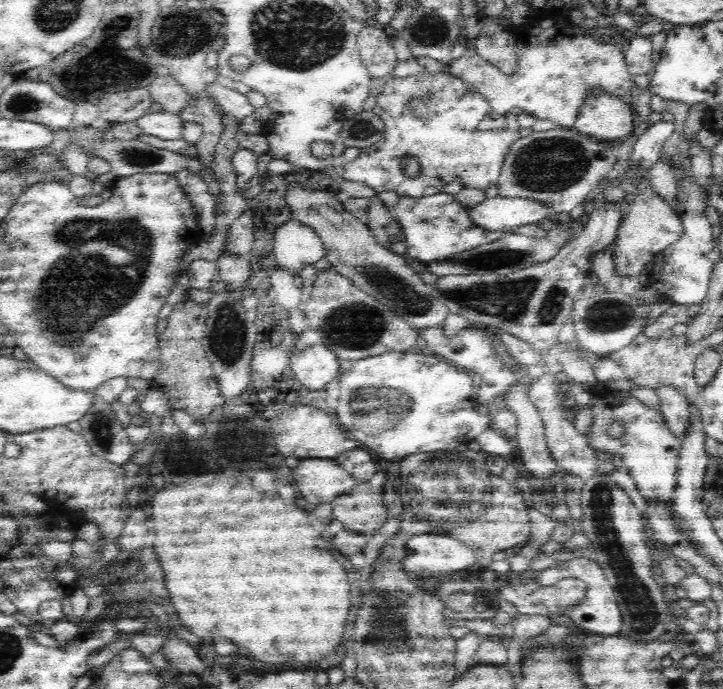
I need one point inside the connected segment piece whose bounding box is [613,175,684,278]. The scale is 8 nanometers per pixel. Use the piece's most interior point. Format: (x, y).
(651, 225)

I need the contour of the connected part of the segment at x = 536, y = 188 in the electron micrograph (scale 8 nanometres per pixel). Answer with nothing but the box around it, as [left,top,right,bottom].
[497,129,617,214]

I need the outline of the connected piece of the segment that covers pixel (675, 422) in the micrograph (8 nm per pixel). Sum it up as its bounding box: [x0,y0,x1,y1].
[654,384,688,437]

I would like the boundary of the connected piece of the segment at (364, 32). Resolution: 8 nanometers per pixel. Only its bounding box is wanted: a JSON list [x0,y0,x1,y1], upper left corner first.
[357,23,400,82]

